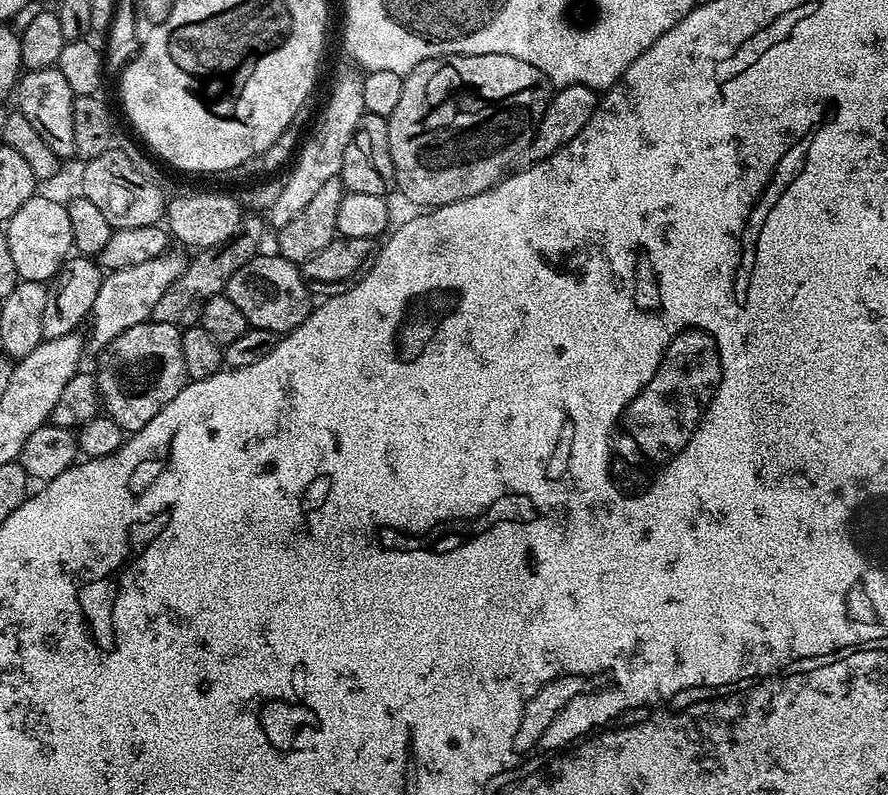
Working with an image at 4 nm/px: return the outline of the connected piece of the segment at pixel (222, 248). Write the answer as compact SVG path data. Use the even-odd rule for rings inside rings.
M248 214L226 241L213 248L199 249L193 255L196 257L193 260L191 257L185 263L184 273L168 287L162 298L158 298L151 319L181 330L199 325L202 306L206 306L210 298L223 293L230 282L230 274L234 270L239 270L241 266L246 266L246 262L250 262L261 251L260 243L264 240L264 228L266 229L266 220L263 215Z

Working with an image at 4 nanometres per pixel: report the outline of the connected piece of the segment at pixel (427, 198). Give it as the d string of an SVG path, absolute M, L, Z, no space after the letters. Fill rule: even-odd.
M474 54L473 56L439 56L430 58L418 66L414 66L412 72L404 76L402 95L394 114L386 117L388 121L388 137L390 138L390 158L394 162L394 174L396 175L395 187L412 204L421 204L424 210L440 208L450 202L462 202L474 194L482 194L488 188L494 187L499 180L504 179L509 171L508 163L515 156L519 157L524 149L532 141L532 136L540 127L540 119L548 109L548 101L552 98L553 89L548 79L540 73L530 62L522 62L522 58L514 58L510 54Z

